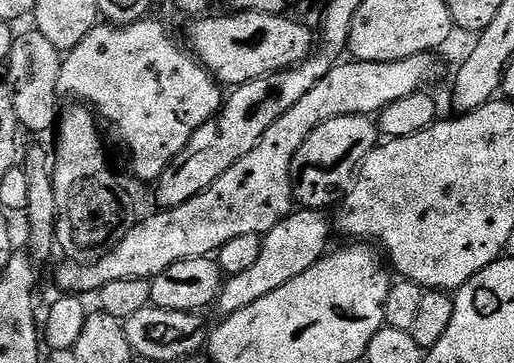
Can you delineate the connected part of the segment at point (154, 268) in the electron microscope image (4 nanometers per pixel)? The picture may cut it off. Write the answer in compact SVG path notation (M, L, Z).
M418 53L409 55L409 59L400 61L347 59L342 63L336 63L329 71L329 75L325 75L325 79L321 79L321 83L317 83L317 87L313 87L309 95L301 98L301 103L297 103L297 107L281 115L281 119L277 119L277 123L273 123L273 127L265 131L261 143L253 147L253 151L249 151L245 159L229 167L229 171L225 171L225 175L221 175L221 179L217 179L213 187L189 199L189 203L181 207L155 211L152 217L147 217L144 221L142 218L120 239L111 252L105 254L94 264L64 263L65 265L59 269L59 285L63 288L60 290L67 295L88 295L87 293L95 295L109 283L117 283L117 279L141 279L142 277L150 279L161 271L173 267L173 263L181 263L185 259L194 257L211 257L218 254L219 249L225 247L225 243L230 243L232 239L237 239L241 235L253 235L254 233L266 235L270 229L277 227L277 223L281 223L281 219L285 219L293 211L295 156L301 143L309 139L312 131L321 123L334 117L378 115L385 107L389 107L389 103L397 103L397 99L406 99L408 95L418 93L424 87L431 87L427 85L433 84L443 69L442 63L437 58L435 53Z

